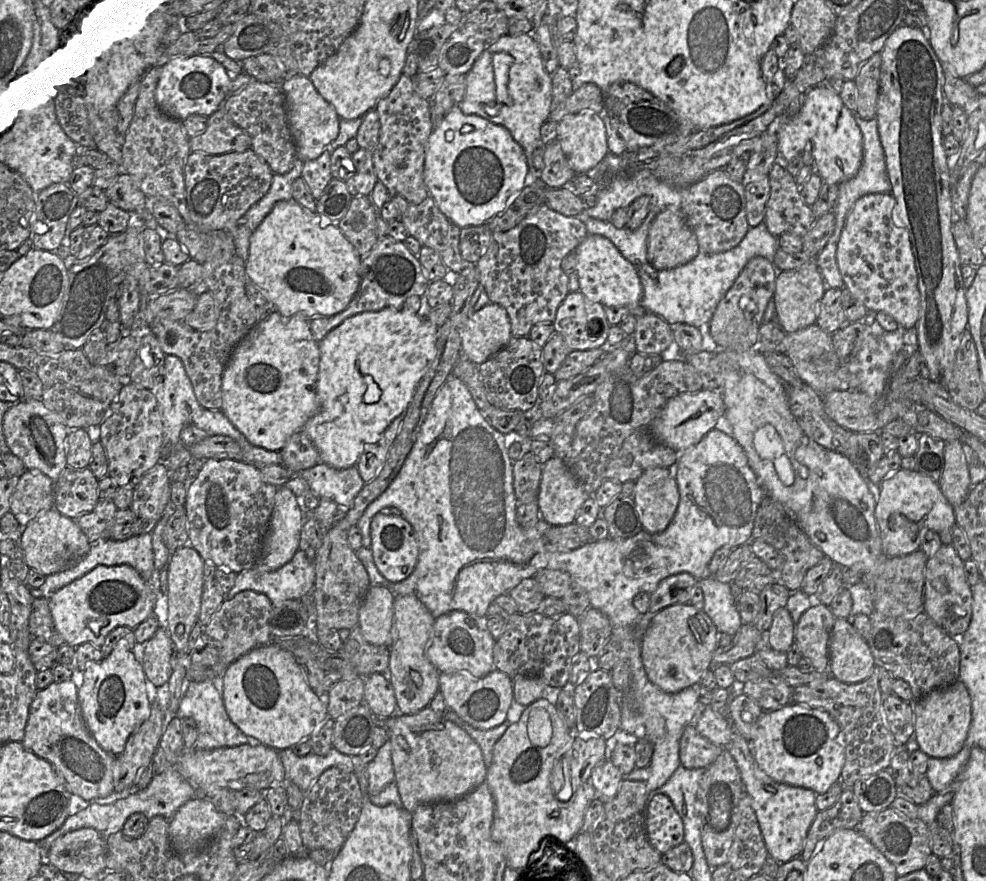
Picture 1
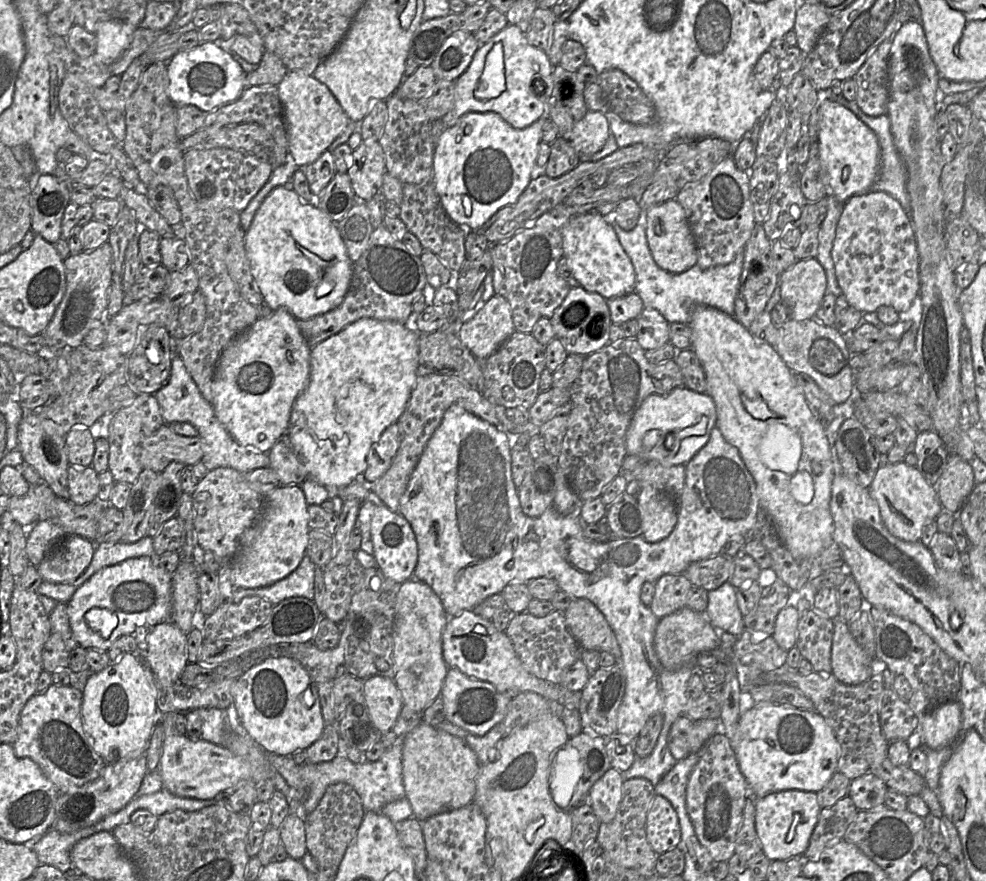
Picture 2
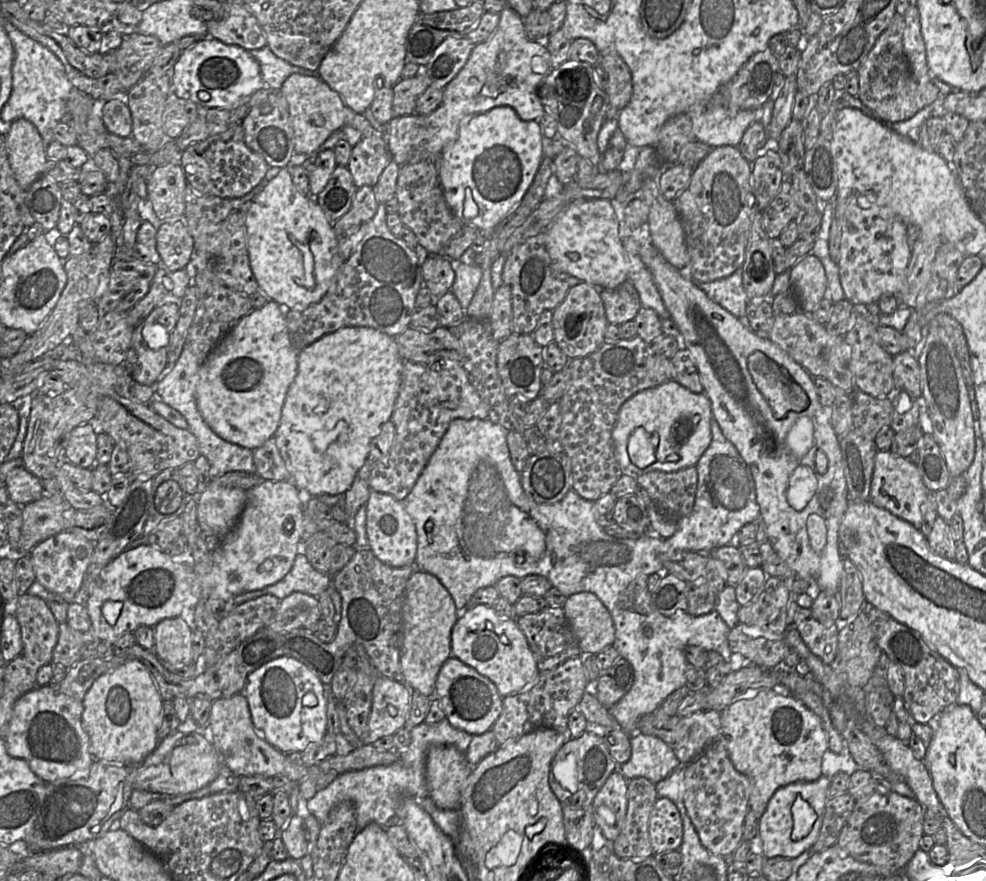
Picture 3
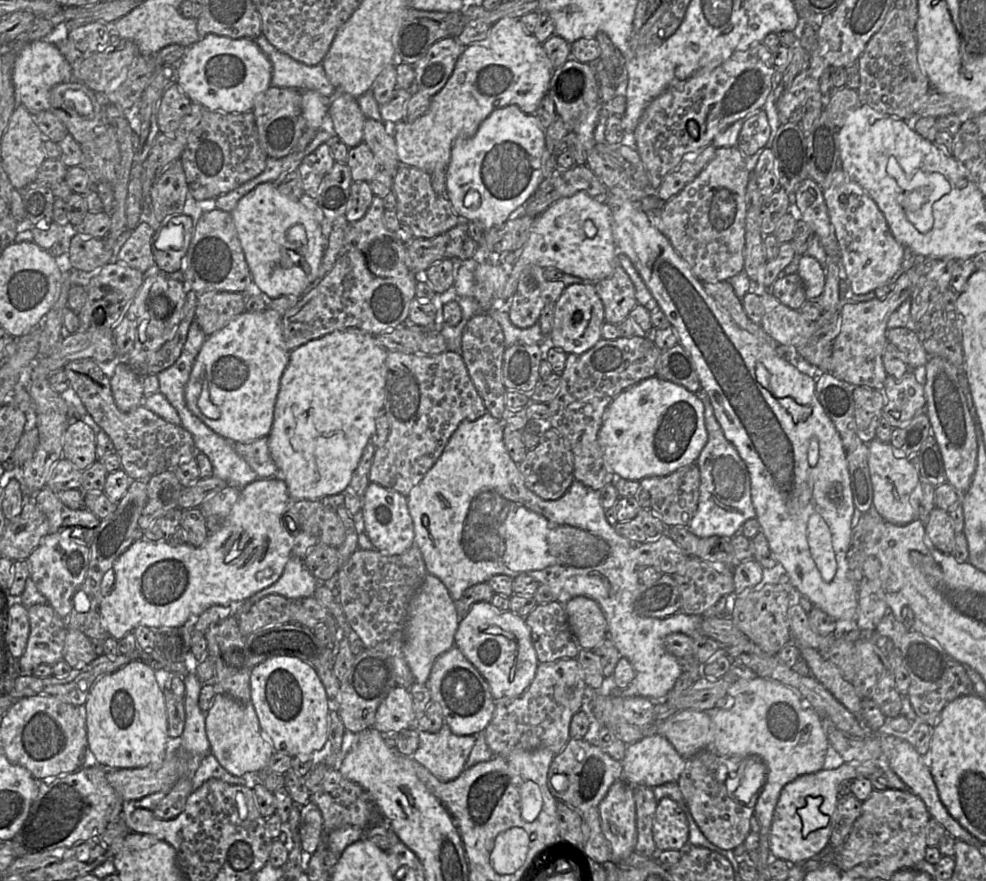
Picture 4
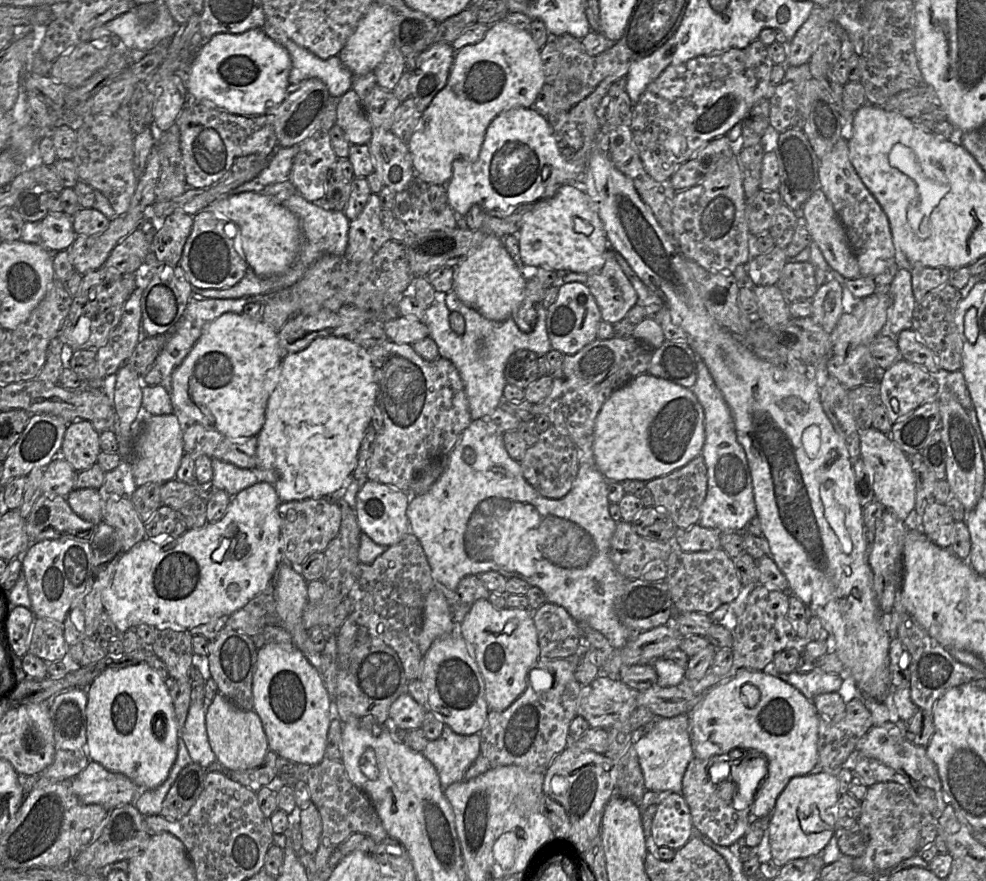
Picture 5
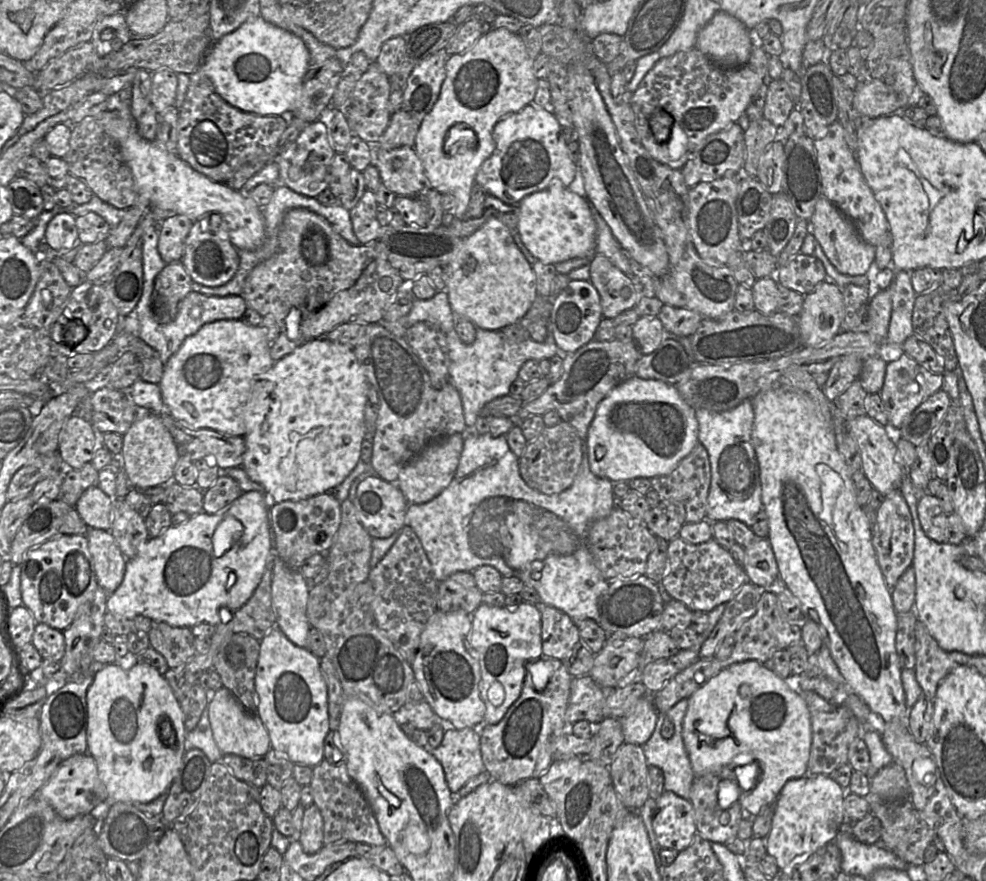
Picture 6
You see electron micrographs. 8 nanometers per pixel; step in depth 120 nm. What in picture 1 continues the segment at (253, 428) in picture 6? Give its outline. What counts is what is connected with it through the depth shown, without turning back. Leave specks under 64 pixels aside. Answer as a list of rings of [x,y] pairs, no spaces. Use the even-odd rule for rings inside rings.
[[[384,308],[346,318],[319,342],[320,362],[316,382],[319,410],[308,420],[303,431],[317,448],[322,463],[335,469],[356,466],[365,445],[377,442],[390,423],[405,412],[419,381],[435,357],[438,328],[426,316],[405,309]],[[366,375],[371,376],[381,390],[379,400],[372,404],[363,400],[367,390]]]

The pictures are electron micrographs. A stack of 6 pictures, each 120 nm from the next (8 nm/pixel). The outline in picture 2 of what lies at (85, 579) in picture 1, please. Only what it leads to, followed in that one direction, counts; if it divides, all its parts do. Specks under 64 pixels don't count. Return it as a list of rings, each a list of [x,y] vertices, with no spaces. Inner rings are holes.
[[[140,556],[107,566],[84,582],[67,602],[67,614],[74,640],[86,649],[108,651],[123,635],[133,635],[137,627],[171,620],[172,575],[158,565],[158,557]]]

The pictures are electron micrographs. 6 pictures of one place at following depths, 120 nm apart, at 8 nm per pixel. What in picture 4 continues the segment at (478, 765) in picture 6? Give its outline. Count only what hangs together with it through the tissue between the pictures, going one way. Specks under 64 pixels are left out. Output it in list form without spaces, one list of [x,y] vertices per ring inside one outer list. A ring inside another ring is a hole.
[[[446,723],[436,733],[419,730],[419,747],[412,759],[424,766],[440,782],[458,778],[475,744],[475,736],[458,736]]]

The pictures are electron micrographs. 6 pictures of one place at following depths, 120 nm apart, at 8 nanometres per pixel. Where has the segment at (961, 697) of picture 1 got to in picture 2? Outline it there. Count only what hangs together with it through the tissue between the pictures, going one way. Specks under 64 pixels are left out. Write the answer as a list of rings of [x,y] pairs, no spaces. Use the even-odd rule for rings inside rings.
[[[955,699],[918,716],[922,745],[943,748],[956,738],[962,723],[960,702]]]

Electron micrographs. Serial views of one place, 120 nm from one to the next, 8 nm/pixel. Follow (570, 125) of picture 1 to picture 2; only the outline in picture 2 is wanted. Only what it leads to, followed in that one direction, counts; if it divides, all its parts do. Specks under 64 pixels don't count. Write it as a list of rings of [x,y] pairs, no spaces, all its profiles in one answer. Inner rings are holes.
[[[588,111],[575,123],[569,135],[569,142],[581,161],[590,161],[590,157],[603,148],[609,135],[606,115],[600,111]]]

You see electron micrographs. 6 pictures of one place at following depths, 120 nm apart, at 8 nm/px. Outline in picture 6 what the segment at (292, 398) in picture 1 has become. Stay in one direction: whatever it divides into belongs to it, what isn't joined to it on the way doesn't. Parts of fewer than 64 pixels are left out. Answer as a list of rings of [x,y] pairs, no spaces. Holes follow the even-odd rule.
[[[216,320],[204,324],[197,333],[187,337],[179,350],[164,365],[159,382],[162,400],[168,413],[192,429],[211,429],[235,437],[244,437],[246,426],[244,407],[251,381],[274,365],[270,355],[271,343],[260,326],[251,326],[242,320]]]

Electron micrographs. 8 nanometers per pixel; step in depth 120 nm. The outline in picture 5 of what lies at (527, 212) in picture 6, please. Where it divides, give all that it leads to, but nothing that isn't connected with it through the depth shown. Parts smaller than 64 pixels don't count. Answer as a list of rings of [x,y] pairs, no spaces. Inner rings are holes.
[[[566,184],[560,186],[550,198],[523,205],[530,205],[518,232],[521,260],[526,266],[584,274],[597,272],[604,266],[606,252],[611,247],[597,208],[585,191]],[[576,217],[585,219],[593,226],[590,235],[576,229]]]

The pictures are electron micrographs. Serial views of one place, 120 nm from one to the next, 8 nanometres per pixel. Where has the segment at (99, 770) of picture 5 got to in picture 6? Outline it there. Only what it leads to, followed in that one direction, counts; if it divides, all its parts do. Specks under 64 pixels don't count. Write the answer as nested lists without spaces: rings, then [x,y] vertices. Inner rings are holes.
[[[89,753],[75,754],[63,761],[41,787],[38,797],[47,801],[55,812],[66,820],[91,813],[99,804],[108,804],[106,787],[99,777],[96,761]]]

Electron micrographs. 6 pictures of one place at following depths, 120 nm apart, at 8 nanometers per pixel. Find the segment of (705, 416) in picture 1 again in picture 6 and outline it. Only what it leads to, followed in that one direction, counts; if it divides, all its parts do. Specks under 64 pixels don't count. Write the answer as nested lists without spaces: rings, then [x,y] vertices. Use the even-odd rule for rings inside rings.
[[[632,376],[615,386],[598,404],[586,443],[592,473],[611,482],[653,478],[670,474],[699,442],[695,409],[681,397],[675,385],[657,379]]]

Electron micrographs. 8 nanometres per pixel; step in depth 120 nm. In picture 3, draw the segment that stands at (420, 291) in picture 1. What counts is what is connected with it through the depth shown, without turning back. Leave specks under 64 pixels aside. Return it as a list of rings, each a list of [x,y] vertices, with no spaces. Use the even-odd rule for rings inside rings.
[[[380,202],[374,217],[362,223],[358,241],[350,257],[339,267],[328,291],[318,303],[311,304],[301,311],[289,310],[286,313],[289,338],[296,351],[303,350],[324,335],[343,327],[370,327],[392,338],[411,327],[416,296],[423,285],[422,262],[430,254],[420,245],[419,248],[411,248],[399,237],[394,236],[386,224],[387,214],[385,205]]]

